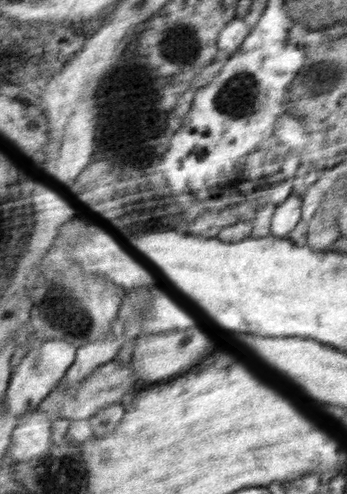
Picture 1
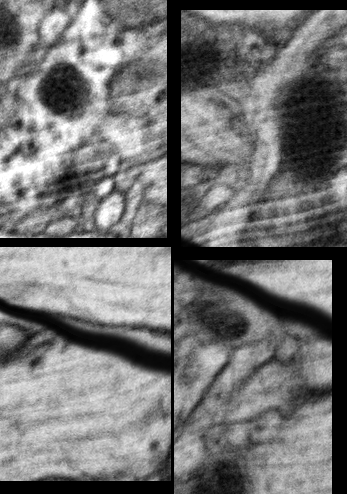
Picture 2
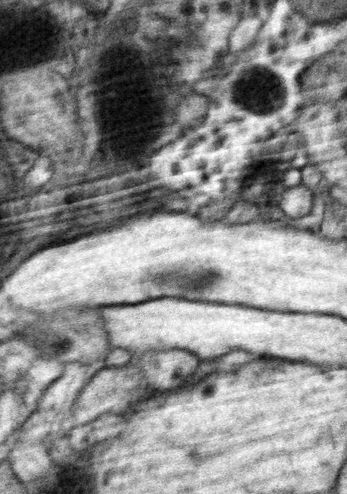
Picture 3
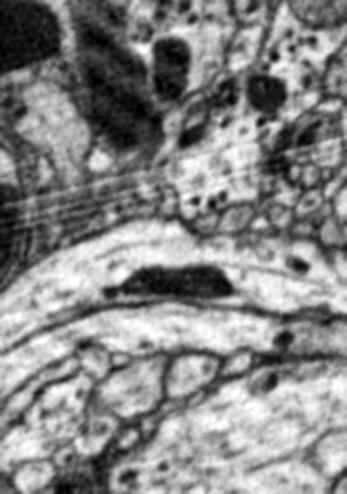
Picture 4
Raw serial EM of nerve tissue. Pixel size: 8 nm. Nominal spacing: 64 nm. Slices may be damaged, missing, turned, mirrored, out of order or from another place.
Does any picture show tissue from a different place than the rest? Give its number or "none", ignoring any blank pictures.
none

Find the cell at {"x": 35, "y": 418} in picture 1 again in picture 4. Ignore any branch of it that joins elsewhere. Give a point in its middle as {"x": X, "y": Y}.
{"x": 30, "y": 479}

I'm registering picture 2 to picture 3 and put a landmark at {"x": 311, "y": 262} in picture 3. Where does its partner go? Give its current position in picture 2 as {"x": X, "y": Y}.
{"x": 122, "y": 269}

